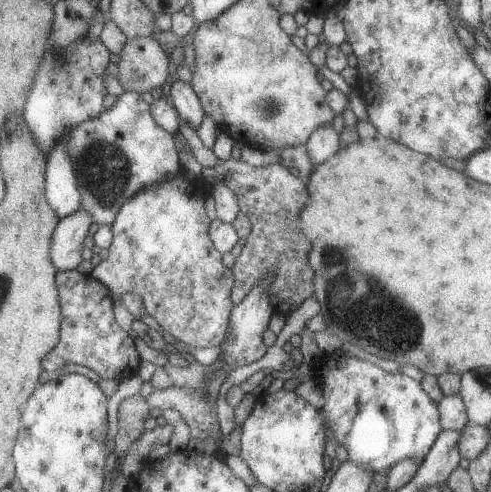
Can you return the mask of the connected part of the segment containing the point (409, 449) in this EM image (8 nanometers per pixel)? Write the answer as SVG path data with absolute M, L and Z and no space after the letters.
M345 346L331 354L322 353L321 358L315 362L310 367L312 372L317 372L319 376L317 379L313 374L313 379L323 394L321 410L329 422L329 430L333 432L337 444L345 448L346 460L351 460L355 462L355 465L363 466L365 470L375 473L391 468L399 460L405 458L421 460L427 454L442 428L439 422L438 404L429 398L429 395L421 388L420 382L403 373L391 374L391 372L381 370L379 366L351 358L345 352Z

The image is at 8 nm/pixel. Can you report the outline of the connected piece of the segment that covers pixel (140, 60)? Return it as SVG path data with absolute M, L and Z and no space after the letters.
M153 36L127 39L118 54L116 80L124 91L142 94L167 82L171 65Z

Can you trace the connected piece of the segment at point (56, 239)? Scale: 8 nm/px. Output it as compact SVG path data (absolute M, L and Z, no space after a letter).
M79 208L75 212L60 218L51 234L49 260L56 271L73 270L81 262L83 238L87 228L93 222L91 216Z

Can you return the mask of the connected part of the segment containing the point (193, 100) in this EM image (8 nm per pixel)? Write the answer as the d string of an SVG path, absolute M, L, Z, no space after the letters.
M176 77L169 88L169 94L180 120L189 124L192 129L196 129L201 124L204 112L191 84Z

